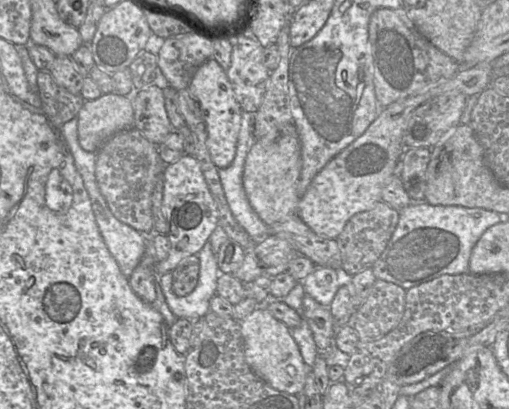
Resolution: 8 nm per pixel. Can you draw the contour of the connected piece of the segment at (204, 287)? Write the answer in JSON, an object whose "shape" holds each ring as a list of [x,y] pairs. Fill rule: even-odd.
{"shape":[[[218,224],[197,254],[200,262],[198,283],[189,295],[177,297],[172,292],[172,273],[157,275],[158,283],[159,280],[163,282],[166,304],[176,318],[201,320],[210,312],[210,300],[217,294],[218,275],[224,273],[218,269],[217,253],[227,239],[227,234]]]}

